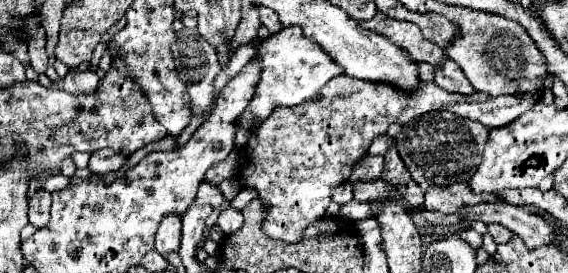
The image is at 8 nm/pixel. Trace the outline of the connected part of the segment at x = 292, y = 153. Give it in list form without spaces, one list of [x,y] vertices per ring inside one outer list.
[[[348,75],[334,77],[326,83],[326,87],[320,89],[320,93],[314,99],[308,99],[302,105],[296,107],[276,107],[272,115],[262,121],[262,125],[256,125],[250,131],[248,143],[240,149],[240,183],[246,189],[254,189],[258,197],[264,201],[266,217],[262,221],[262,229],[270,239],[280,239],[286,243],[300,241],[304,229],[312,225],[314,221],[322,219],[326,207],[330,205],[330,191],[342,183],[348,181],[352,167],[368,153],[370,143],[384,135],[386,129],[392,123],[404,125],[414,117],[420,117],[430,111],[450,111],[458,117],[466,117],[472,121],[478,121],[486,125],[488,129],[510,125],[516,117],[524,115],[526,111],[534,109],[534,105],[540,101],[542,93],[530,93],[526,97],[490,97],[488,93],[474,93],[474,95],[456,95],[440,89],[436,83],[420,81],[418,91],[414,93],[400,93],[392,85],[384,83],[372,83],[362,79],[352,79]]]

